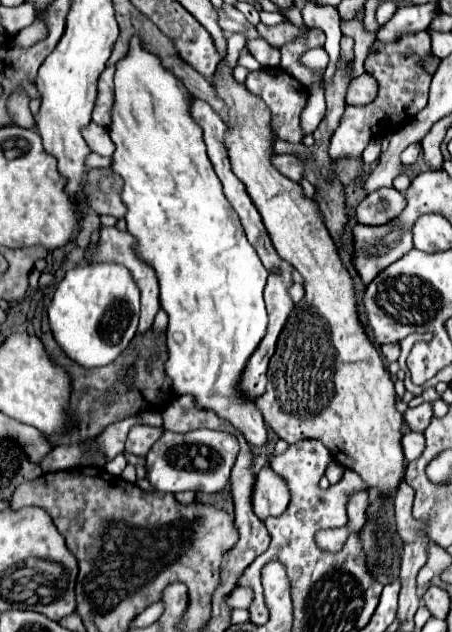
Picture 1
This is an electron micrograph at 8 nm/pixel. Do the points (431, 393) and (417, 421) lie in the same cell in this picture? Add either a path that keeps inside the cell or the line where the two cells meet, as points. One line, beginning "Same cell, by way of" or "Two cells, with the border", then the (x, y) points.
Two cells, with the border (409, 408), (416, 408), (417, 406), (420, 406), (421, 404), (427, 402), (431, 403)

